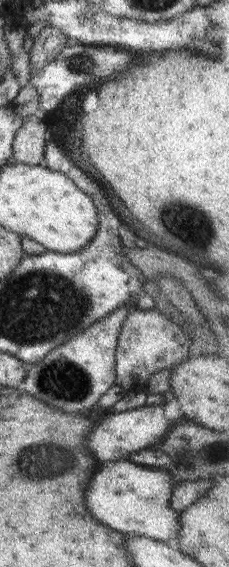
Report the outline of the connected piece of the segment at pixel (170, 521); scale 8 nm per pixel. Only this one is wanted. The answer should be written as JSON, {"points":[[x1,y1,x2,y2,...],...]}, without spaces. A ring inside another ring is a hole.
{"points":[[128,460,101,462,86,488,86,507,104,525,128,536,151,537,175,545,179,512,169,506,175,485,170,471,150,468]]}

